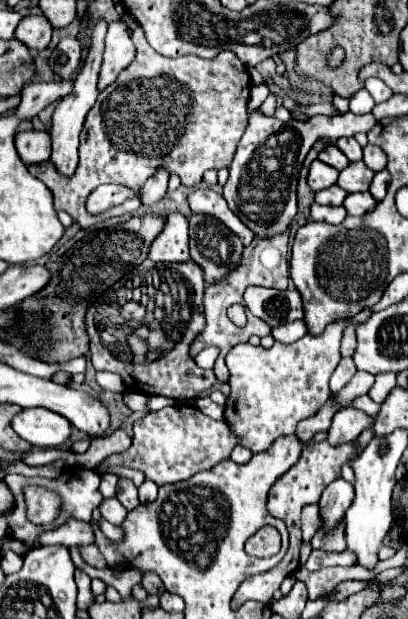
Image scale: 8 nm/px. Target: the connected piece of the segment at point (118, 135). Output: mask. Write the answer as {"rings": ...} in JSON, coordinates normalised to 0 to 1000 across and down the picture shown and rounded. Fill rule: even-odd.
{"rings":[[[336,44],[321,57],[336,92],[331,99],[292,118],[292,124],[243,150],[238,166],[218,179],[194,234],[194,267],[174,286],[145,283],[125,276],[125,260],[71,267],[76,283],[100,289],[135,318],[135,338],[159,341],[179,351],[194,367],[223,367],[252,354],[328,344],[346,333],[343,323],[311,323],[304,330],[282,333],[262,344],[218,347],[208,341],[213,315],[252,299],[252,296],[292,296],[321,305],[341,305],[390,270],[409,270],[414,279],[434,279],[444,296],[463,305],[493,296],[493,286],[512,273],[561,270],[581,231],[605,205],[605,163],[615,144],[613,124],[591,124],[591,99],[571,82],[547,82],[522,95],[498,95],[478,89],[458,89],[444,95],[414,95],[390,89],[355,63],[350,47]]]}

